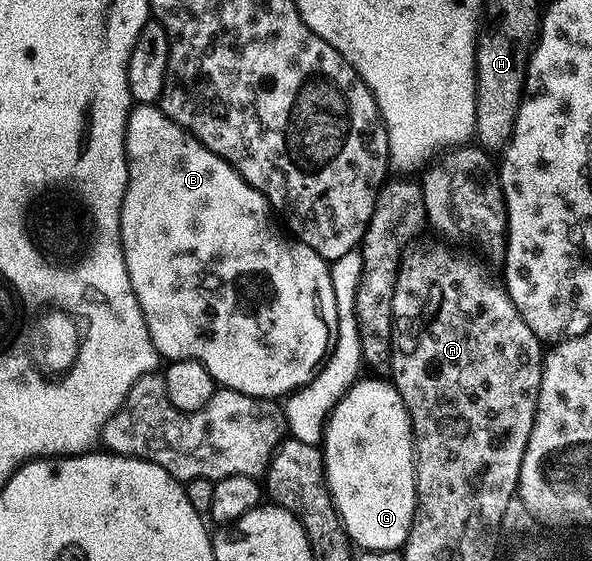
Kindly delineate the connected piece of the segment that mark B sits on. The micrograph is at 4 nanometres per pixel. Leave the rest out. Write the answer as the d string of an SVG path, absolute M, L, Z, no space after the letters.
M135 104L127 116L127 193L123 199L123 209L119 219L121 242L125 254L125 266L129 270L129 282L135 291L137 302L143 311L143 317L149 330L152 349L164 356L164 361L196 360L209 370L216 385L232 388L246 396L260 398L286 397L296 388L303 388L313 379L316 372L323 367L324 360L333 354L337 342L337 322L335 312L330 303L337 294L337 288L331 281L328 261L323 260L307 244L300 244L291 238L286 240L279 233L280 225L271 224L272 209L267 200L222 160L213 150L209 150L192 136L187 129L173 122L162 108L155 104Z

